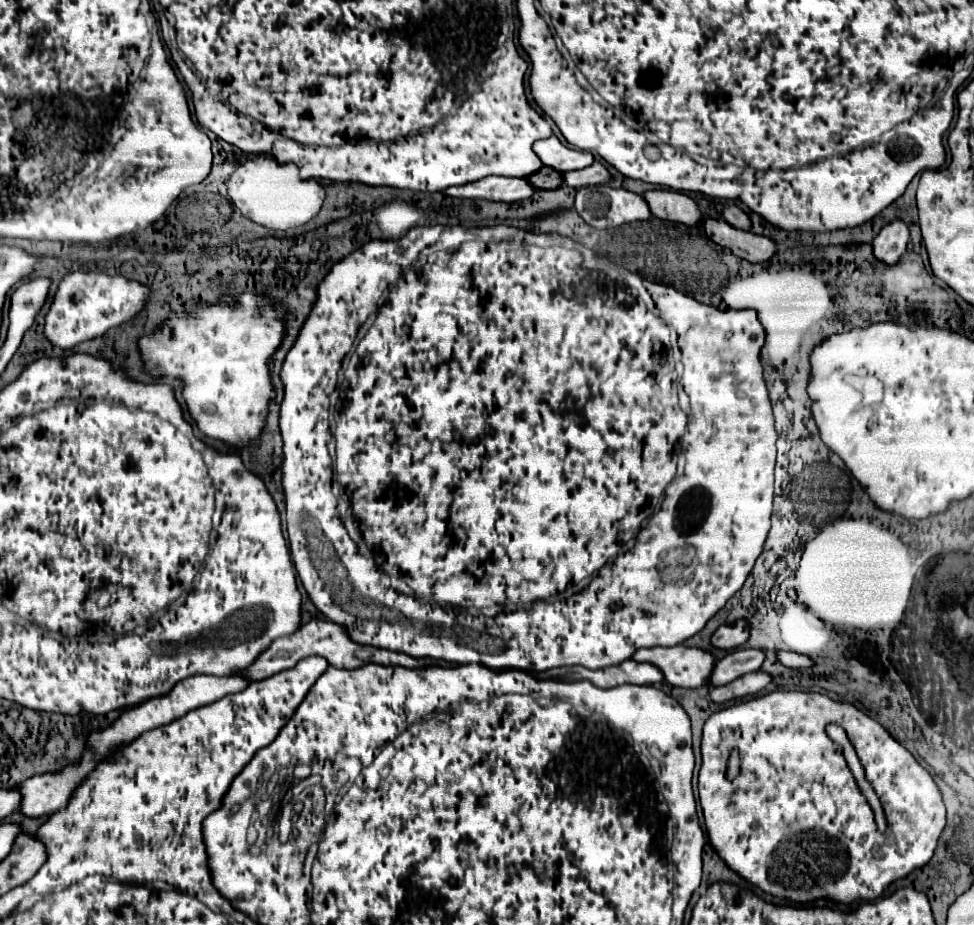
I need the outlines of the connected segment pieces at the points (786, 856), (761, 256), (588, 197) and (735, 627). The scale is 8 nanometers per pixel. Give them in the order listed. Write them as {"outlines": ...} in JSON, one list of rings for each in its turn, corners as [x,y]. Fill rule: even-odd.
{"outlines":[[[[772,691],[720,709],[704,725],[700,751],[702,767],[698,793],[712,849],[728,869],[742,879],[788,903],[808,905],[824,899],[850,905],[854,901],[874,901],[882,897],[888,885],[930,863],[946,827],[942,791],[914,755],[902,747],[884,725],[868,717],[856,705],[834,701],[822,693]],[[828,723],[838,723],[846,729],[866,771],[866,779],[880,801],[884,827],[878,825],[870,801],[852,777],[842,747],[826,735],[824,727]],[[732,749],[740,751],[740,773],[734,781],[726,779],[726,763]]],[[[704,219],[704,233],[718,245],[730,249],[736,257],[750,263],[764,263],[776,255],[776,243],[770,237],[742,231],[728,225],[724,219]]],[[[610,185],[582,187],[576,193],[574,207],[580,217],[596,229],[618,227],[622,223],[644,221],[652,217],[642,195],[632,193],[624,187],[616,189]]],[[[744,619],[732,623],[732,625],[722,625],[718,627],[718,631],[712,635],[712,645],[718,649],[736,649],[742,647],[750,637],[750,629],[748,623]]]]}

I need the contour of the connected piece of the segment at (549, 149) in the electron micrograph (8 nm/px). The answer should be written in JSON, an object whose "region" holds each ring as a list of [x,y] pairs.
{"region":[[[548,137],[534,143],[534,151],[540,157],[540,161],[556,171],[574,171],[584,169],[594,163],[594,155],[588,151],[578,151],[572,147],[564,147],[558,137]]]}

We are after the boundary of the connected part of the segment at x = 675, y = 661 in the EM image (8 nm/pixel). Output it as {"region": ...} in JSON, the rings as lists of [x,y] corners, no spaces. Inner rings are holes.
{"region":[[[686,645],[638,649],[632,659],[654,663],[664,673],[664,681],[676,687],[710,687],[708,677],[712,677],[712,665],[716,665],[710,651]]]}

